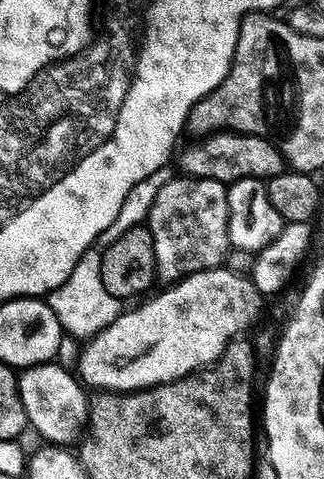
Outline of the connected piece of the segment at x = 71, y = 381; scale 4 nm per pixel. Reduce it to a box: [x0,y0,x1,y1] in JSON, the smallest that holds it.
[18,360,90,448]

